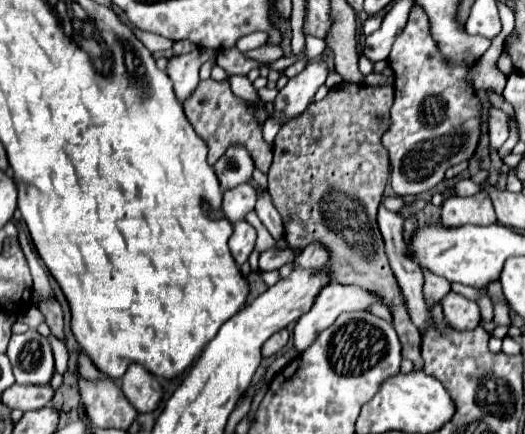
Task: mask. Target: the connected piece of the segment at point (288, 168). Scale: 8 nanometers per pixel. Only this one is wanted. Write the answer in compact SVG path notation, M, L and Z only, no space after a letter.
M339 83L329 91L323 101L311 103L299 119L291 119L291 123L283 125L273 141L273 165L269 171L269 195L275 203L277 211L285 221L285 243L295 249L303 249L309 243L323 243L329 253L331 273L337 283L359 285L369 291L375 291L385 299L393 309L393 327L401 341L403 359L413 361L413 369L423 369L421 357L421 333L411 323L405 303L399 295L399 285L389 267L383 239L377 227L377 207L381 203L383 191L389 181L389 155L381 143L383 131L387 131L389 109L393 103L393 85L355 85L355 83Z

